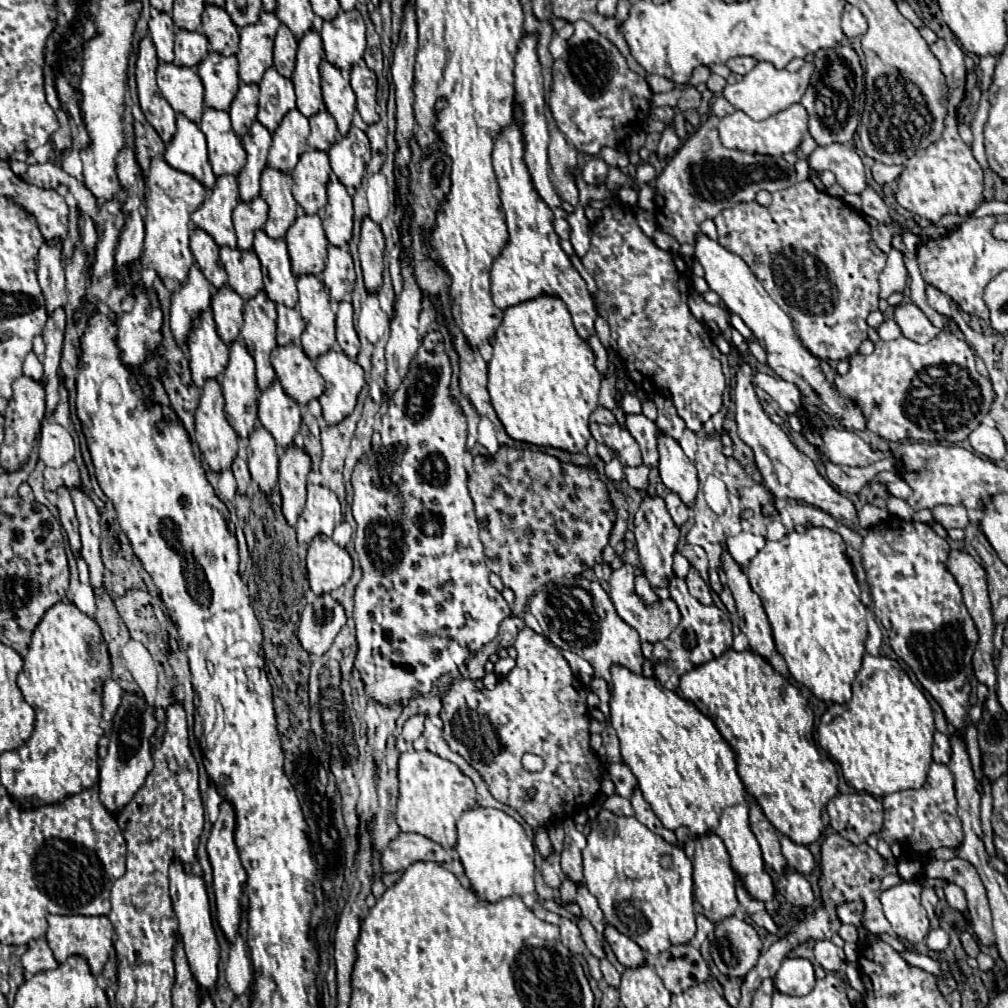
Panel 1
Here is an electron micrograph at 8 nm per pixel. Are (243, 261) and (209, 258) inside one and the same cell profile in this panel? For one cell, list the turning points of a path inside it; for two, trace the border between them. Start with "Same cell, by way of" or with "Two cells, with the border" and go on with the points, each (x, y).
Two cells, with the border (220, 247), (220, 259), (222, 265), (224, 266), (226, 277), (228, 277), (227, 285)

